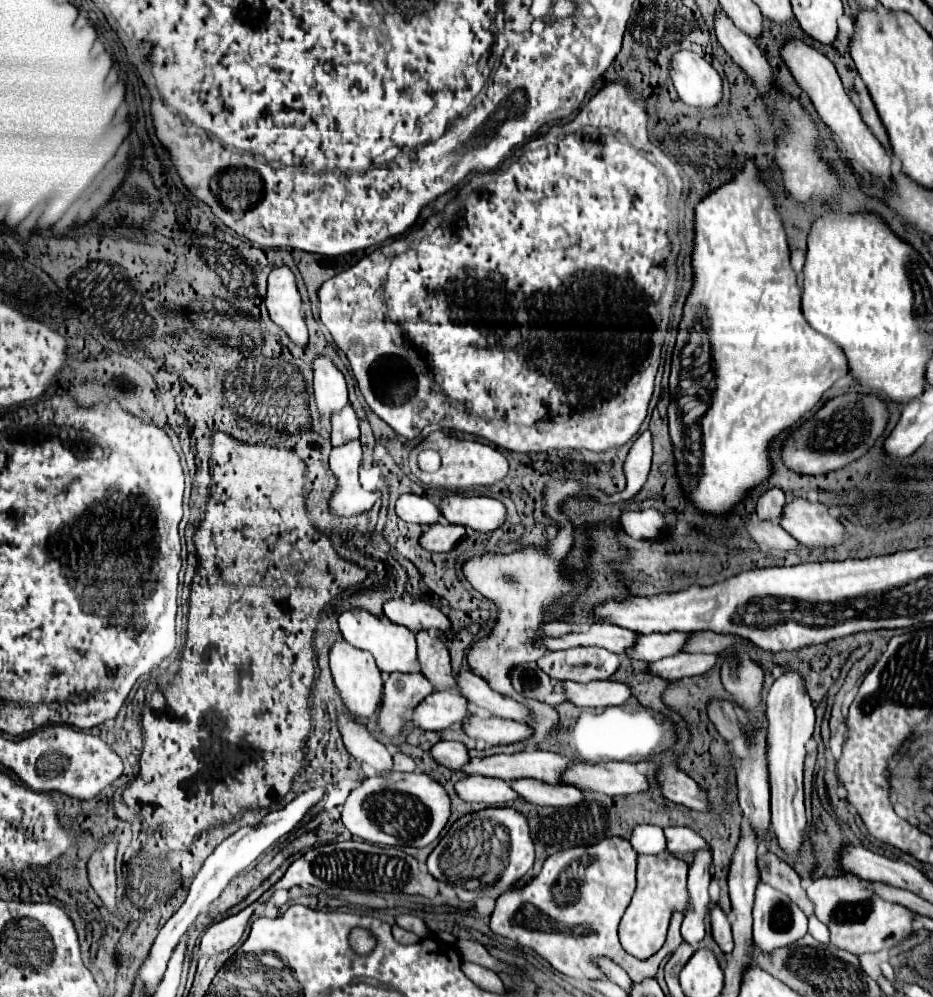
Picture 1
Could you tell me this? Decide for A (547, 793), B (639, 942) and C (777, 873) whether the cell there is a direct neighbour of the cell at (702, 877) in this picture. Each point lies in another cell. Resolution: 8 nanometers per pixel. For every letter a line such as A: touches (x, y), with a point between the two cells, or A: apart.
A: apart
B: touches (686, 890)
C: apart

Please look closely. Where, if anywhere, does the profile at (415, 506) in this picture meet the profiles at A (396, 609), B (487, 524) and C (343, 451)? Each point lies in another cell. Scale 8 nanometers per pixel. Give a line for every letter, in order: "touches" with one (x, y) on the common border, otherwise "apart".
A: apart
B: touches (440, 510)
C: apart

